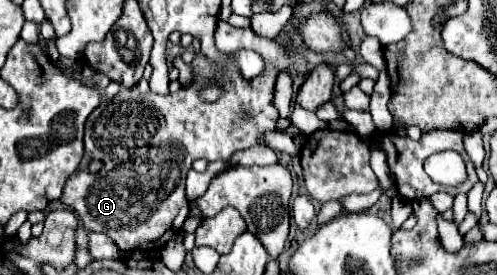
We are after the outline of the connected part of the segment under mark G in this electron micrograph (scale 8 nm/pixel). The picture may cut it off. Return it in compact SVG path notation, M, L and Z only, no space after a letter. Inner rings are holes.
M218 21L216 33L214 33L216 45L224 53L232 53L236 49L252 49L262 53L266 61L266 71L260 77L244 79L236 69L228 69L228 73L214 73L214 67L206 61L202 53L198 53L192 61L198 73L198 81L192 87L184 87L178 93L170 95L156 95L146 93L142 95L136 89L120 89L110 101L102 101L88 117L86 121L86 133L84 133L84 159L74 175L66 181L64 193L60 197L62 205L76 211L76 215L82 219L84 227L92 227L88 231L94 233L106 233L114 239L114 243L122 251L154 251L160 247L160 237L172 229L174 219L182 215L182 221L190 215L190 201L186 199L184 183L186 173L192 167L196 159L206 161L230 161L234 151L248 149L258 143L262 131L276 129L278 111L272 105L272 91L278 71L288 71L288 53L276 43L258 37L252 29L236 29L228 25L226 21ZM216 83L222 89L222 95L218 101L208 103L200 97L200 91L204 85ZM92 161L102 161L102 169L98 173L92 173L88 165Z

